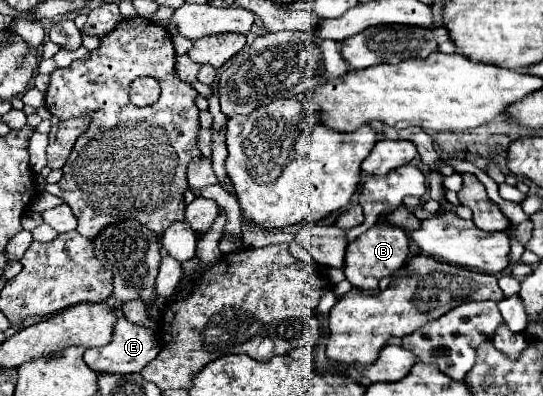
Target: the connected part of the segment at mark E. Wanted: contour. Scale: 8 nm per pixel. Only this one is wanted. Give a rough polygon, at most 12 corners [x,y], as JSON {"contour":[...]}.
{"contour":[[116,319],[112,343],[88,349],[100,373],[140,373],[156,359],[156,331]]}

